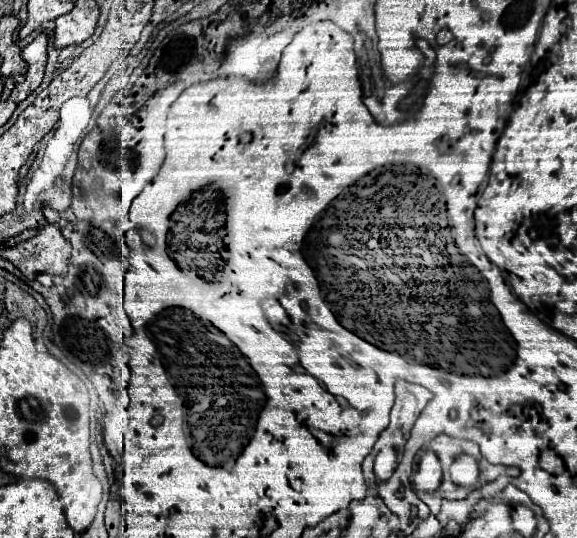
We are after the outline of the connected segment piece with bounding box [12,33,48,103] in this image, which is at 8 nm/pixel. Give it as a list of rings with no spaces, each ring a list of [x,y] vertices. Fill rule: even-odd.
[[[40,33],[30,45],[26,45],[22,49],[22,57],[24,61],[28,63],[28,71],[26,71],[26,81],[22,85],[16,85],[12,97],[16,103],[24,101],[40,83],[42,83],[42,77],[44,77],[44,67],[46,67],[46,43],[48,43],[48,37],[44,33]]]

